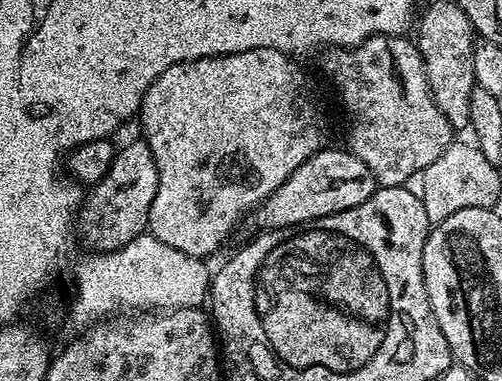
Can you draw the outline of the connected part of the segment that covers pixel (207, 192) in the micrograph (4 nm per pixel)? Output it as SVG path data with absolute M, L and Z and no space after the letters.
M255 49L254 51L242 51L231 53L221 57L203 57L197 61L183 61L158 75L154 83L146 91L146 95L140 104L138 122L144 128L142 139L150 147L154 155L154 163L158 167L158 191L154 191L154 203L150 203L150 219L148 220L148 232L156 237L166 247L174 247L174 251L182 251L191 257L208 259L208 256L227 239L232 233L232 228L251 214L257 205L268 198L271 193L278 191L306 159L310 159L322 148L320 141L320 121L316 118L316 109L304 90L304 73L295 65L293 58L287 53L277 49Z

